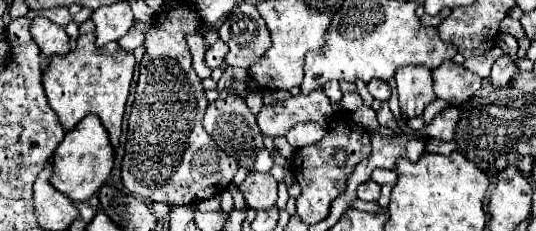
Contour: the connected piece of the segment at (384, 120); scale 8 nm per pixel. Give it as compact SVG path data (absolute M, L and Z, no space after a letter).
M382 102L382 108L376 112L376 118L378 118L380 126L388 126L388 128L394 130L396 134L402 134L400 126L398 126L398 122L396 122L396 118L394 118L394 114L392 114L389 109L388 102Z

